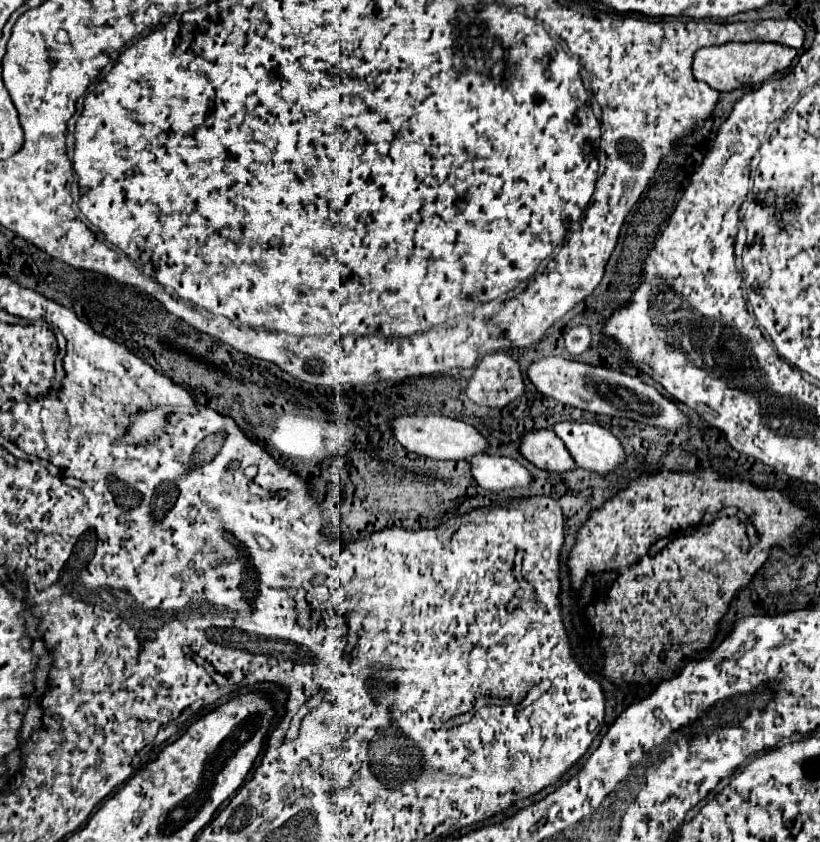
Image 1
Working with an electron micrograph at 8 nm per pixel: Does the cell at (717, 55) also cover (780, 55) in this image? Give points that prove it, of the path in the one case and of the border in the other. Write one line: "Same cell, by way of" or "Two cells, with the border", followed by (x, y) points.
Same cell, by way of (766, 51)

